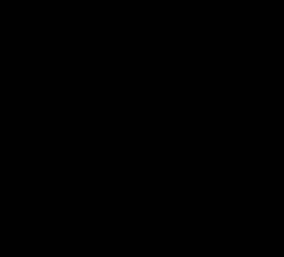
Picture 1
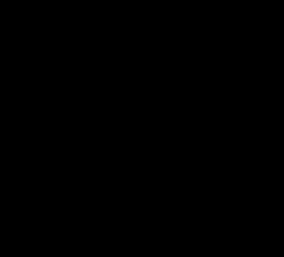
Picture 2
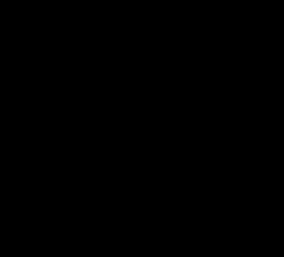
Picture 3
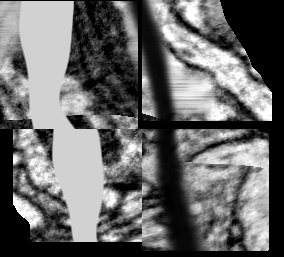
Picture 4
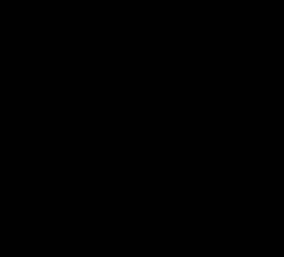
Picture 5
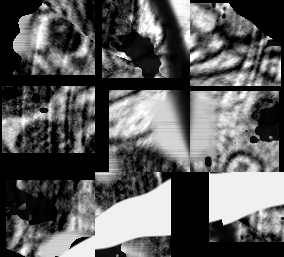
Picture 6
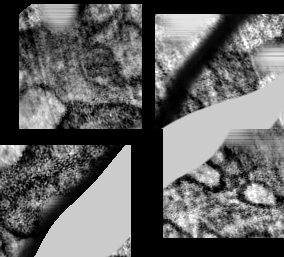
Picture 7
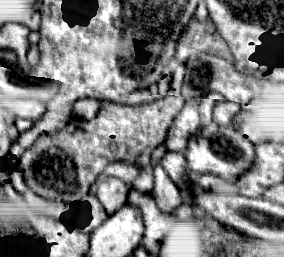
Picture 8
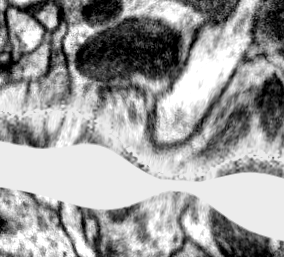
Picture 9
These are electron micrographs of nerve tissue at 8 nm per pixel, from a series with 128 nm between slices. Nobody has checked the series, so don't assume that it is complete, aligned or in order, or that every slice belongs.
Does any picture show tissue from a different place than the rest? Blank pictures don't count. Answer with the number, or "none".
7

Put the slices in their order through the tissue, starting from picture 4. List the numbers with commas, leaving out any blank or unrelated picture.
4, 9, 6, 8

